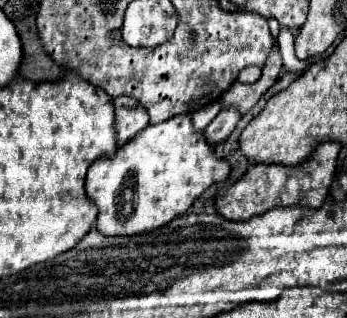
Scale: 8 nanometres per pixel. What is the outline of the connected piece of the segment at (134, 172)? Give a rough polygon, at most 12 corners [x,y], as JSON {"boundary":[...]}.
{"boundary":[[190,116],[146,126],[88,168],[98,232],[184,214],[230,164]]}

